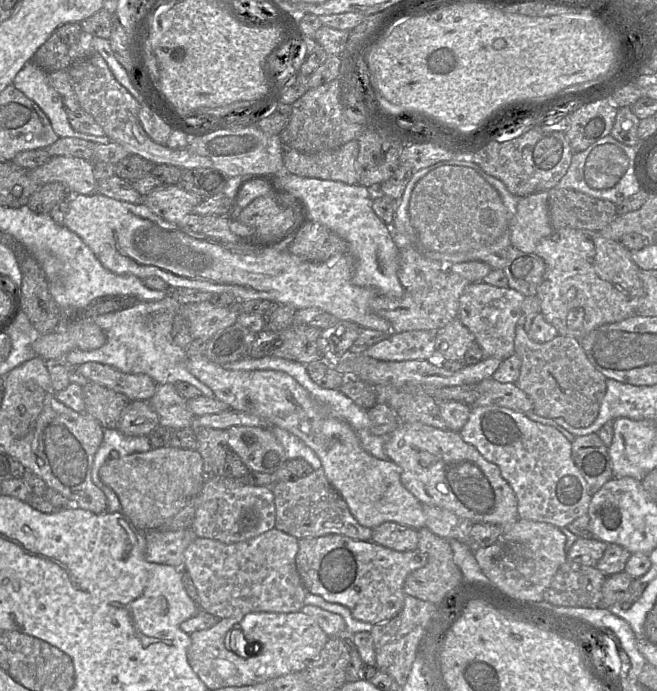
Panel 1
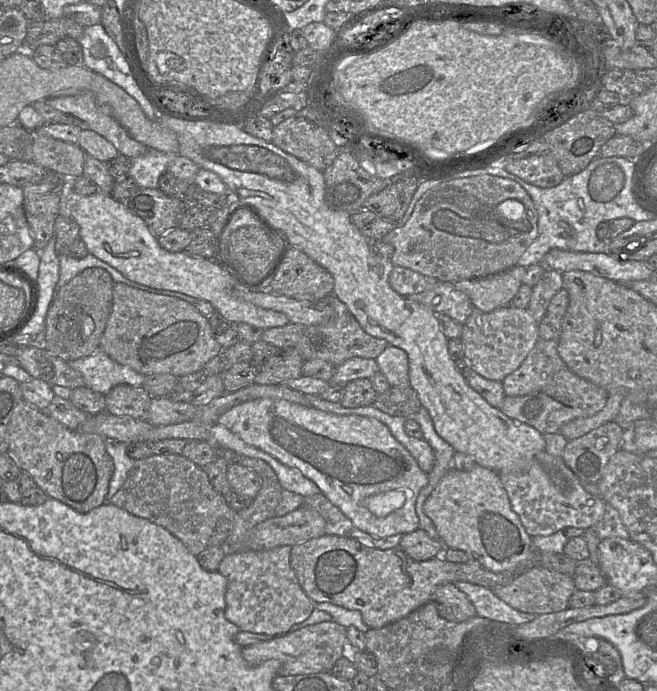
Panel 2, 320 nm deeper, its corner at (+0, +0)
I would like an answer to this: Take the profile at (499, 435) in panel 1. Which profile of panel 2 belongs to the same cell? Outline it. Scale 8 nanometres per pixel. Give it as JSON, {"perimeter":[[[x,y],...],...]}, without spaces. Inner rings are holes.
{"perimeter":[[[538,453],[523,472],[498,473],[513,511],[531,536],[549,536],[569,527],[587,530],[599,523],[607,503],[587,492],[562,457]]]}

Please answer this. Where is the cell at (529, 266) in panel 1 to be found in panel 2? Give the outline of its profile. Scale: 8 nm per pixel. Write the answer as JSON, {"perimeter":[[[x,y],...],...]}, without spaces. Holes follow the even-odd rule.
{"perimeter":[[[545,268],[541,280],[532,287],[528,311],[539,325],[543,320],[552,298],[563,288],[562,274]]]}

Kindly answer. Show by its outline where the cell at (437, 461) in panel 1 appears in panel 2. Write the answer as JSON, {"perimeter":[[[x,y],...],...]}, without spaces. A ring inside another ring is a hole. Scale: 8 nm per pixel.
{"perimeter":[[[478,464],[469,471],[449,469],[425,501],[423,509],[435,525],[445,548],[464,551],[470,561],[476,561],[492,572],[521,573],[538,564],[538,553],[533,548],[532,537],[513,511],[499,474],[491,469]]]}

